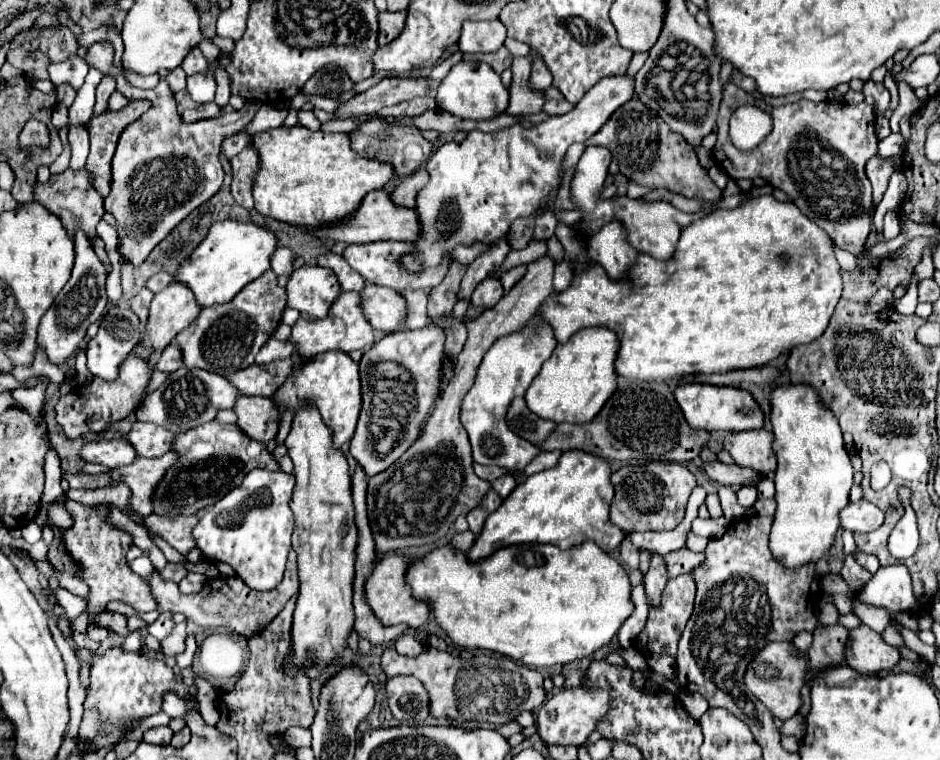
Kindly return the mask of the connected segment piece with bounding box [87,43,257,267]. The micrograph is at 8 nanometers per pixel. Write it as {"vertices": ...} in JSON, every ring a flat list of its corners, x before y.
{"vertices":[[111,43,91,45,87,63,99,69,103,77,113,77,117,81,117,91,125,97,143,97,151,101,151,109,141,115,139,121,127,125,119,137,111,165,111,193,105,197,105,211,113,213,119,223,119,253,137,267,177,223,221,189,223,169,217,157,219,145,223,137,243,131,243,127,255,117,257,109,255,101,247,101,239,111,187,125,181,121,175,99,165,83,169,70,159,71,163,72,163,77,155,89,139,89,125,81,123,69,115,65]]}

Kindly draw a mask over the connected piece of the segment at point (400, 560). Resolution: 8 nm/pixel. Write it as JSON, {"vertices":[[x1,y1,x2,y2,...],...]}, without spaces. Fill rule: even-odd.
{"vertices":[[389,553,383,559,379,559,373,567,371,577,365,583,365,595,367,595,367,603,373,609,373,613,379,617,379,621,383,625,397,625,397,623,405,623,413,629,421,627,427,617,429,617,429,605,425,601,417,601,409,589,409,585,405,585,405,569,409,569,409,561,415,561,415,557,411,555,395,555]]}

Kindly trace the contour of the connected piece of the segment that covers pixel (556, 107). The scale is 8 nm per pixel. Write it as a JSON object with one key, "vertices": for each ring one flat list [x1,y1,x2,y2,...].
{"vertices":[[549,99,549,101,545,103,545,111,547,111,549,115,563,115,563,113,567,113,571,107,573,107,573,105,569,105,567,101,553,101,553,99]]}

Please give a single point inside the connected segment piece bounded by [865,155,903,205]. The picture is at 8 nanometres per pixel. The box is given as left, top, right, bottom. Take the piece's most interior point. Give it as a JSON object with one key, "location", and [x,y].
{"location":[879,170]}

